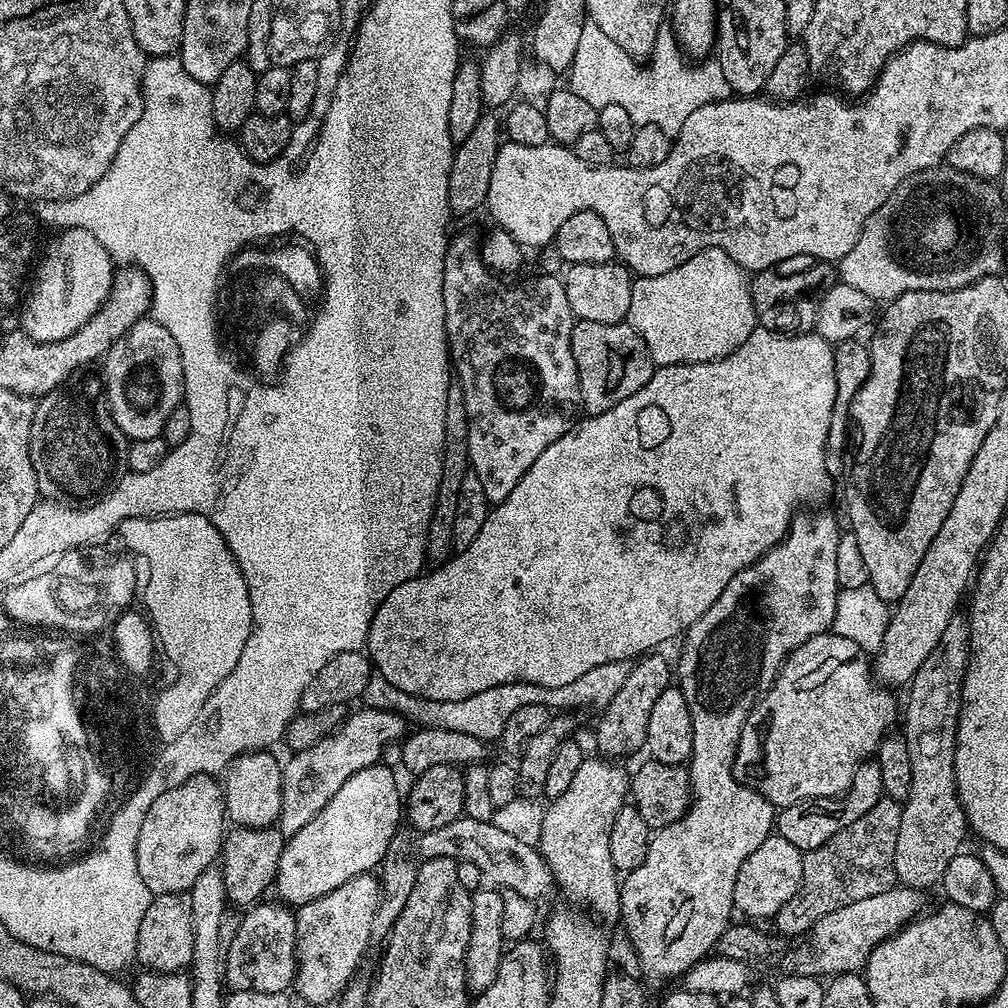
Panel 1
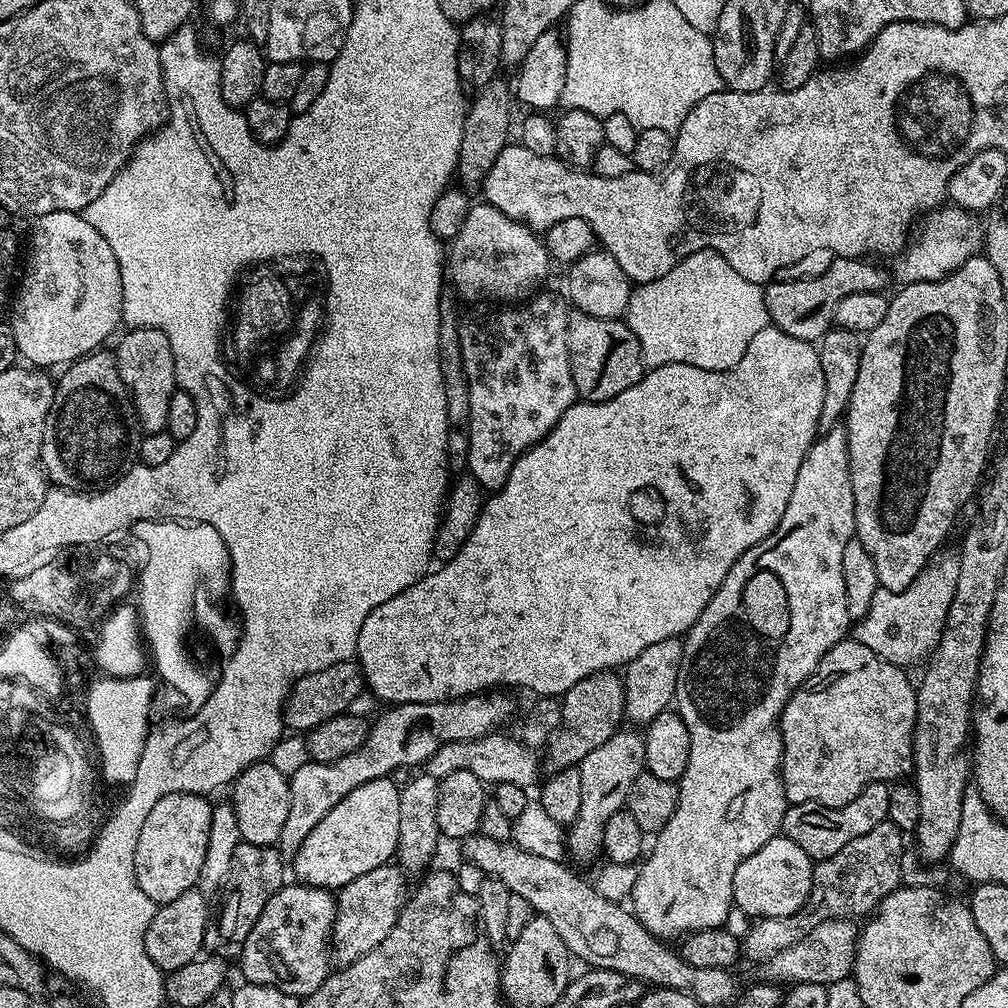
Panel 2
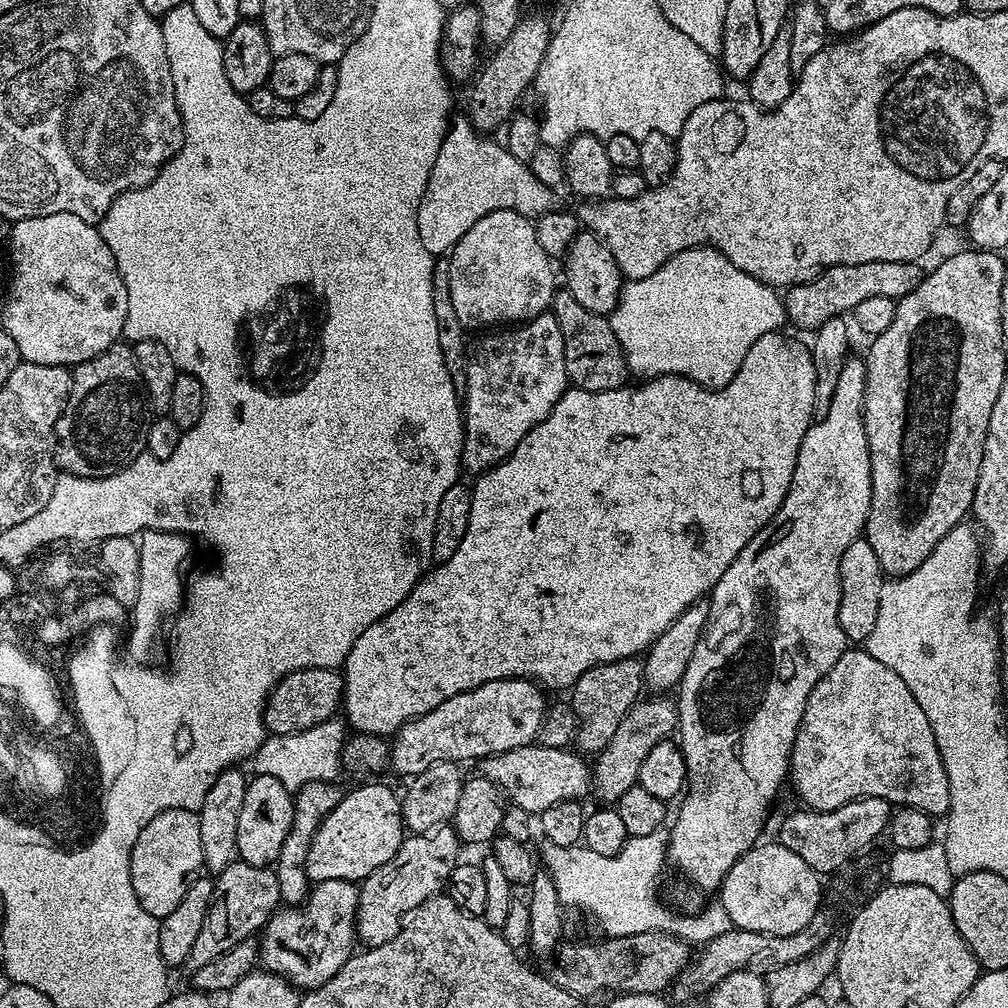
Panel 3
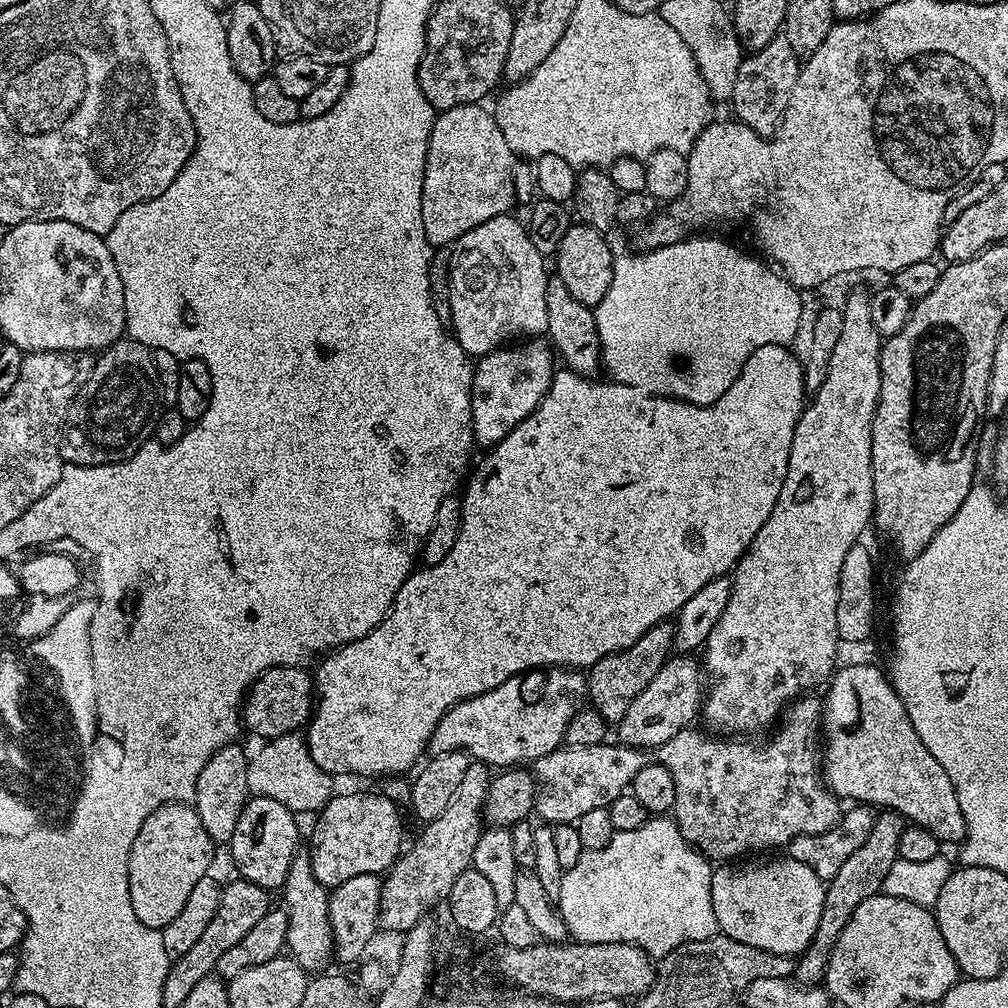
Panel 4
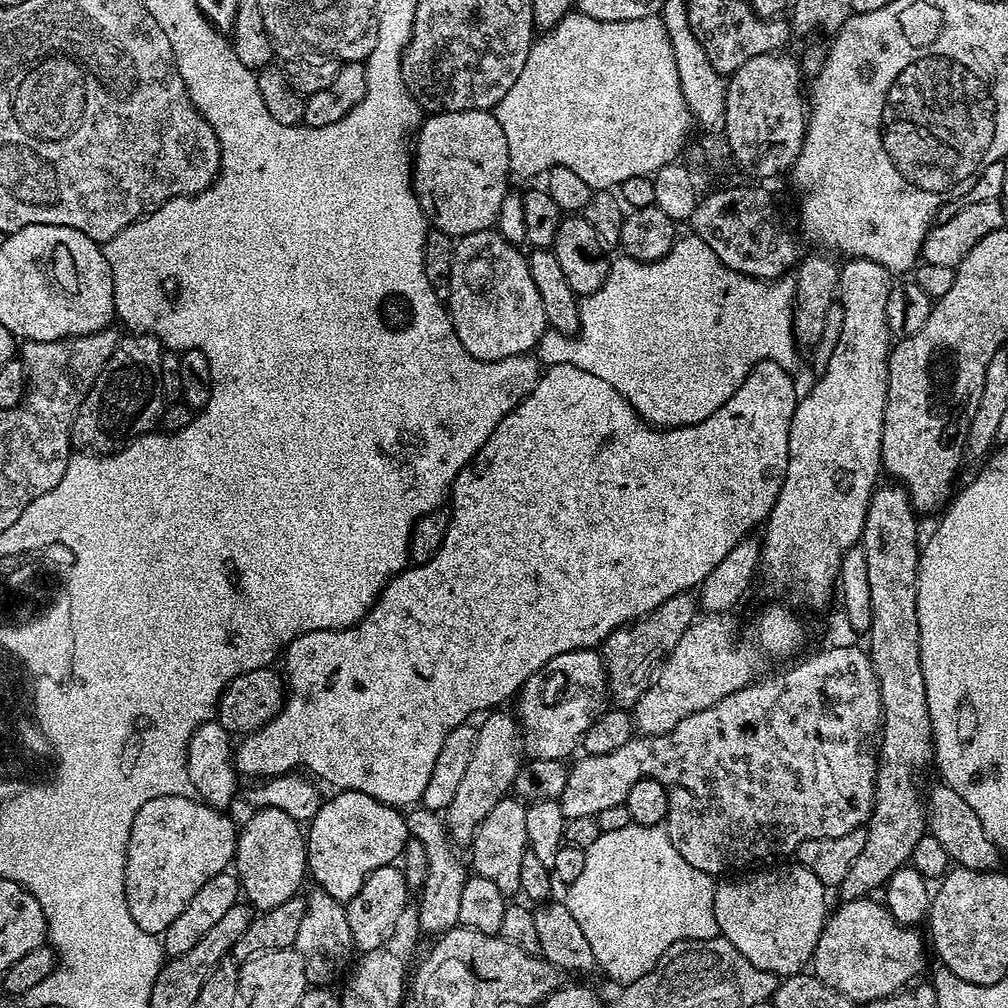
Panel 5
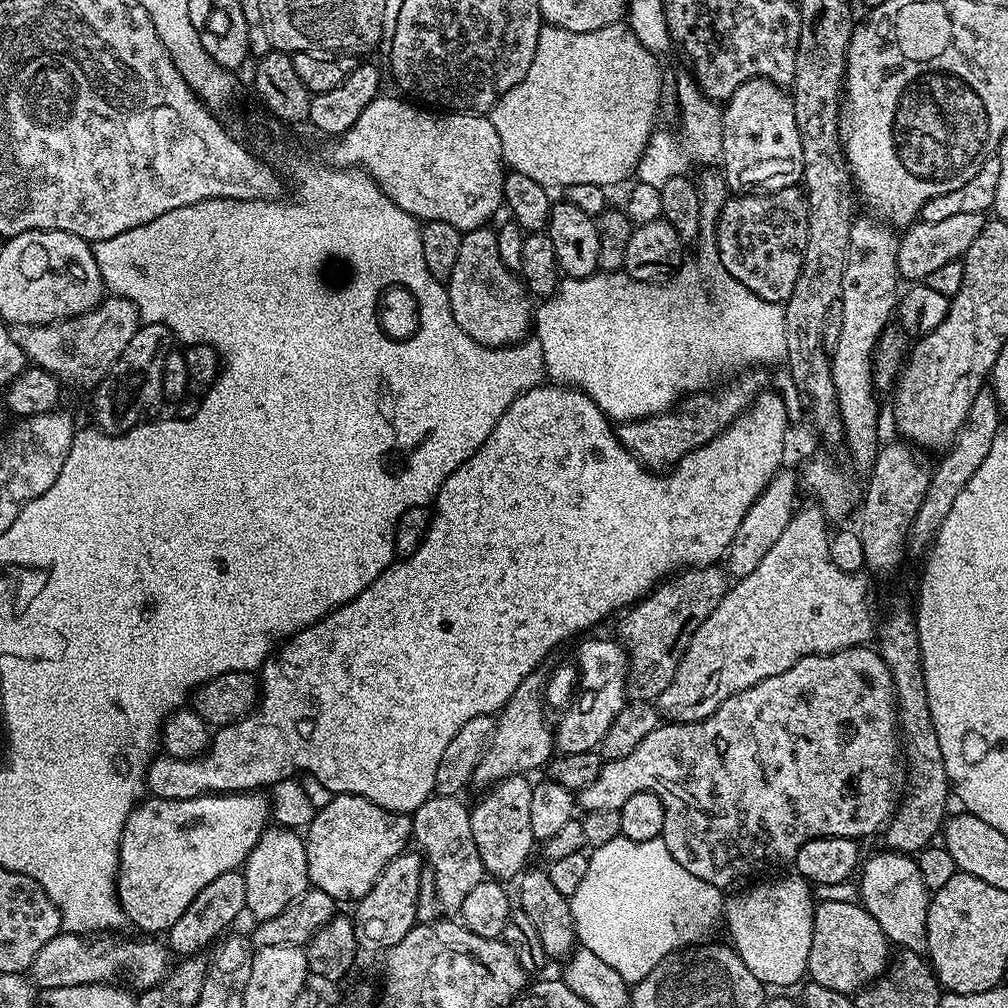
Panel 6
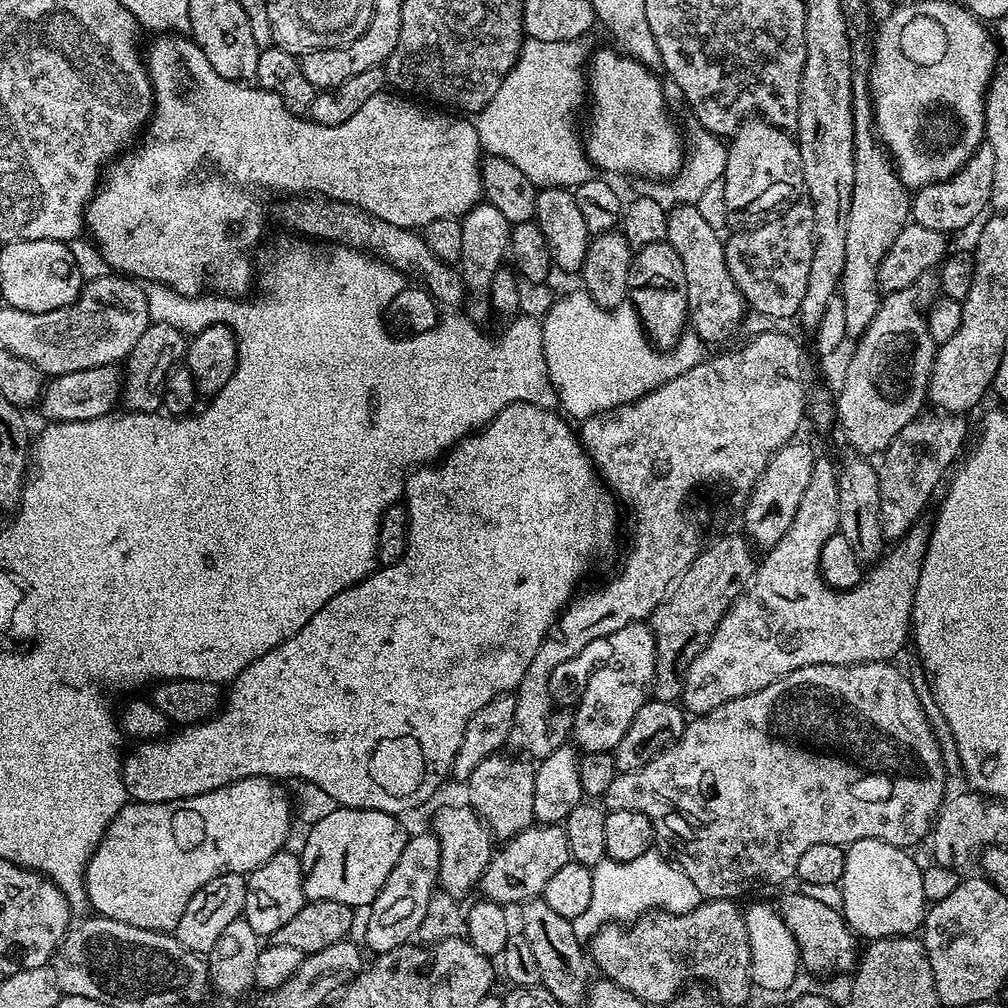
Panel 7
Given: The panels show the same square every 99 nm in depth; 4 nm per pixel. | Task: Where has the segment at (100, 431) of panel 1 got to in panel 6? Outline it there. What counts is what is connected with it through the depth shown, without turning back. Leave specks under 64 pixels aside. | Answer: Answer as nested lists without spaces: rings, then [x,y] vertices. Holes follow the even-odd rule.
[[[141,323],[140,329],[130,338],[126,350],[114,362],[111,370],[96,385],[92,400],[92,416],[95,427],[107,436],[121,436],[132,428],[137,428],[153,415],[152,407],[161,403],[162,370],[166,354],[173,351],[174,337],[172,331],[161,324]]]

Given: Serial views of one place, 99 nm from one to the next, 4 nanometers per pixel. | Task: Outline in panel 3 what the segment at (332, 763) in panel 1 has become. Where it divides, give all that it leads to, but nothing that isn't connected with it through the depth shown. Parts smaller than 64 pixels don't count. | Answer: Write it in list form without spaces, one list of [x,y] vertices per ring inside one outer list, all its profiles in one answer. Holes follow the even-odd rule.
[[[528,678],[514,680],[495,680],[486,682],[474,690],[466,690],[462,694],[454,694],[442,706],[434,706],[426,714],[406,722],[391,737],[390,740],[390,768],[400,776],[411,778],[422,774],[422,770],[430,770],[443,760],[461,762],[473,760],[479,762],[485,756],[502,754],[506,750],[518,750],[518,746],[526,746],[536,740],[538,730],[542,726],[542,718],[546,711],[545,689]],[[314,781],[304,785],[294,792],[294,818],[290,822],[290,834],[286,834],[286,842],[282,842],[282,850],[278,850],[278,858],[274,871],[278,878],[278,890],[281,901],[288,906],[299,906],[308,898],[310,881],[306,870],[306,858],[310,854],[310,846],[314,842],[314,834],[322,826],[322,822],[338,806],[343,798],[345,789],[339,788],[339,783]]]

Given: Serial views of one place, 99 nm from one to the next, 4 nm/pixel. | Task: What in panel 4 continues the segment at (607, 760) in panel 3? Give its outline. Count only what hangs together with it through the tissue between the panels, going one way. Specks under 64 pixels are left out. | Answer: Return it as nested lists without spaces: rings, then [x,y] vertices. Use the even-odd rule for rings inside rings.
[[[676,654],[667,660],[650,678],[650,686],[630,702],[630,710],[622,714],[618,721],[620,728],[619,743],[627,744],[641,750],[655,750],[661,748],[674,734],[678,734],[684,728],[693,723],[692,720],[701,715],[702,701],[706,695],[706,680],[702,675],[699,663],[692,661],[693,657],[688,654]]]

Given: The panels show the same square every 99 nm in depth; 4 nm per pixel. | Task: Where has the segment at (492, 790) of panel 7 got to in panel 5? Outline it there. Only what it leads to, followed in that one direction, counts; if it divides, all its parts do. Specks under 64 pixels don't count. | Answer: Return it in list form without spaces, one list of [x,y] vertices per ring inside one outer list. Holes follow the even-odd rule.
[[[505,798],[494,806],[494,810],[490,810],[490,814],[486,814],[486,818],[482,818],[482,826],[478,826],[470,845],[470,868],[475,875],[487,878],[493,886],[498,886],[505,898],[512,898],[520,892],[522,854],[529,850],[526,807],[519,799]]]

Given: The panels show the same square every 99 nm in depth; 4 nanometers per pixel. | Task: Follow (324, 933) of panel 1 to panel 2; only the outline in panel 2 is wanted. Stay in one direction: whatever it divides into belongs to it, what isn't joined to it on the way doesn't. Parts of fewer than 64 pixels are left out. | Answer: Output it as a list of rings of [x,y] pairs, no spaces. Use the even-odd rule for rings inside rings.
[[[389,862],[354,878],[344,888],[335,893],[336,917],[332,923],[330,952],[337,965],[343,966],[370,954],[399,918],[410,895],[409,877],[395,863]]]

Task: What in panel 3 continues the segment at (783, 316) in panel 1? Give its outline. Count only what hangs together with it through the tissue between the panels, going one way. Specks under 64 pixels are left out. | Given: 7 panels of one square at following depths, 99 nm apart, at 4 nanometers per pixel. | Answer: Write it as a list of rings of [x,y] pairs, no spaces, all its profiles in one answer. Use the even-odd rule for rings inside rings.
[[[903,260],[902,262],[858,262],[857,264],[835,264],[833,268],[825,268],[819,273],[817,280],[808,280],[805,284],[793,283],[791,287],[783,293],[784,315],[789,325],[796,328],[809,328],[815,330],[822,326],[830,318],[847,317],[858,306],[858,302],[863,302],[865,298],[890,298],[900,300],[910,290],[915,290],[918,282],[922,282],[926,275],[925,269],[920,269],[921,265],[915,260]]]

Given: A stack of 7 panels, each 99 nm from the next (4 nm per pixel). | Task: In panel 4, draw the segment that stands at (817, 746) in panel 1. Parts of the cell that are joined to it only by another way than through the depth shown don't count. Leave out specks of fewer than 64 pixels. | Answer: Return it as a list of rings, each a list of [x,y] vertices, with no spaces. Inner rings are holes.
[[[848,664],[845,668],[840,666],[835,669],[827,688],[828,698],[827,696],[825,697],[822,708],[822,722],[824,725],[822,774],[828,788],[841,801],[847,802],[847,800],[852,800],[848,802],[859,802],[864,806],[875,806],[880,810],[896,812],[899,816],[904,817],[905,821],[930,830],[930,834],[934,834],[942,842],[948,842],[948,840],[956,840],[955,842],[963,841],[964,837],[968,835],[968,831],[966,830],[966,818],[962,818],[962,806],[958,806],[958,794],[954,794],[954,782],[950,782],[950,774],[946,774],[946,770],[942,770],[938,758],[934,758],[934,754],[930,754],[930,750],[926,748],[922,742],[922,738],[918,736],[918,730],[914,728],[914,722],[908,717],[906,706],[902,702],[900,695],[896,693],[896,688],[892,685],[889,673],[885,669],[883,672],[882,669],[875,668],[872,664]]]

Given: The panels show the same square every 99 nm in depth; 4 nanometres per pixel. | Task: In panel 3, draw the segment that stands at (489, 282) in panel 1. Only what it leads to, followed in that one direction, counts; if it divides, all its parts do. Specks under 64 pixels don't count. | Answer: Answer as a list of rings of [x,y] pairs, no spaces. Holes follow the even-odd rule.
[[[551,311],[543,312],[532,320],[525,320],[507,330],[496,330],[493,336],[484,336],[477,344],[469,347],[466,357],[466,382],[462,392],[464,414],[464,449],[460,463],[465,473],[488,472],[495,464],[501,464],[512,452],[554,410],[558,398],[567,392],[570,385],[564,361],[562,330]]]

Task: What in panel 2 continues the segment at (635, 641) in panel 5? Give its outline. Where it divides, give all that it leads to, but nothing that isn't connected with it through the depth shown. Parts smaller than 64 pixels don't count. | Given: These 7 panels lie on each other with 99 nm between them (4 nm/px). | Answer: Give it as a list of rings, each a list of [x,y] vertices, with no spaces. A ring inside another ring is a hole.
[[[609,670],[607,672],[595,672],[593,676],[587,676],[582,682],[578,682],[574,686],[570,686],[570,690],[565,692],[562,699],[560,700],[560,705],[562,706],[562,722],[558,726],[558,730],[552,737],[548,739],[546,745],[546,753],[548,752],[548,760],[546,756],[546,764],[549,769],[559,770],[562,768],[574,768],[580,765],[582,758],[586,758],[586,754],[590,754],[590,750],[598,750],[598,746],[602,746],[602,742],[606,742],[614,733],[625,723],[624,719],[624,681],[615,671]]]

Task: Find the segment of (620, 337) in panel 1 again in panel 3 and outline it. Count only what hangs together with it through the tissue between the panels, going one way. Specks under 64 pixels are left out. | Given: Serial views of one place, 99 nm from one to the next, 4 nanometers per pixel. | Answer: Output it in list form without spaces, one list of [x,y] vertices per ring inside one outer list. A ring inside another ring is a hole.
[[[566,290],[557,291],[553,296],[550,311],[562,330],[566,374],[571,387],[605,392],[625,387],[629,383],[628,363],[608,316],[599,316],[586,310],[586,306],[580,305],[578,298]]]

